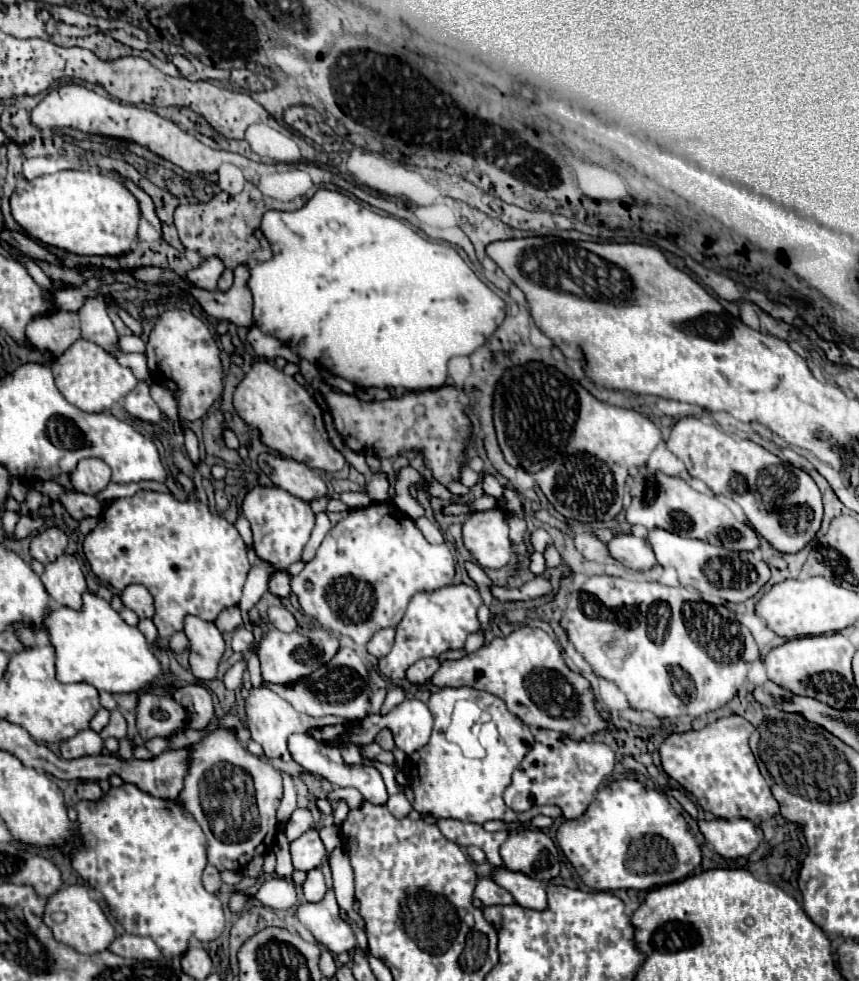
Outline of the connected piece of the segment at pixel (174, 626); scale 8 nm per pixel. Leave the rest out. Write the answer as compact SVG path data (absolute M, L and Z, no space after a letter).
M141 490L133 498L113 500L99 516L97 528L85 536L83 552L91 570L101 578L101 582L115 588L115 592L123 592L129 584L143 584L151 590L157 610L153 622L163 640L169 640L175 632L183 630L183 618L187 614L213 622L223 608L239 604L249 572L247 546L233 524L211 514L211 510L201 502L179 502L169 494L149 490Z

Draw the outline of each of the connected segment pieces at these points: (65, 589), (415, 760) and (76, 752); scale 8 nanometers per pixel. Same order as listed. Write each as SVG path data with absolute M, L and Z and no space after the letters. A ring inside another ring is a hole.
M63 554L55 562L47 564L41 582L57 606L67 606L73 610L83 606L81 596L87 592L87 580L75 556Z
M441 688L439 692L431 694L429 698L429 710L435 718L435 724L433 724L433 734L431 734L431 740L421 748L417 750L413 756L411 756L411 764L407 762L409 766L409 786L415 794L415 800L413 800L413 808L417 812L423 812L423 814L431 814L435 816L437 820L439 818L453 818L453 820L461 820L461 822L475 822L475 824L483 824L487 820L501 820L501 822L515 822L515 820L531 820L533 816L537 814L545 814L549 818L557 818L561 816L561 808L559 806L537 806L533 814L521 814L521 812L513 812L511 808L505 806L503 802L503 790L511 784L511 774L513 770L521 764L521 760L527 756L527 752L531 750L533 746L533 734L529 730L529 726L519 720L515 714L511 714L505 706L503 700L495 698L493 694L487 694L487 692L481 692L481 690L471 690L471 688ZM457 700L471 700L475 702L477 706L481 706L483 712L489 714L489 724L483 724L483 750L485 754L481 758L467 758L463 754L463 750L449 742L445 738L445 732L451 724L451 714L453 714L453 708L455 708L455 702Z
M81 730L75 738L61 742L61 756L67 760L81 758L81 756L97 756L103 752L103 738L89 730Z

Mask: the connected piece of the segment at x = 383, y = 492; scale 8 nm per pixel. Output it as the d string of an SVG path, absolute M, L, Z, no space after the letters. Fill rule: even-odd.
M385 474L369 476L369 480L367 480L367 494L369 494L369 498L373 502L385 502L389 498L387 488L389 488L389 482L387 482Z

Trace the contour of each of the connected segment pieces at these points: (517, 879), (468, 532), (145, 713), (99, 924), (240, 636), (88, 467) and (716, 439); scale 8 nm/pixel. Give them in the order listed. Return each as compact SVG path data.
M505 866L501 868L491 868L491 878L503 886L515 902L523 908L533 908L533 910L545 910L547 908L547 898L545 898L545 884L529 878L523 872L511 872Z
M497 508L471 514L463 522L463 544L483 568L507 566L511 554L505 514Z
M143 694L137 704L137 728L143 740L171 738L187 724L185 708L169 696Z
M65 886L63 890L55 892L45 906L43 920L47 926L51 926L55 938L71 948L75 948L81 954L97 954L109 948L109 944L115 940L115 928L109 922L107 914L101 910L99 902L93 900L83 886Z
M239 626L237 630L233 630L233 650L235 652L247 652L253 644L253 632L249 632L245 626Z
M87 458L79 460L77 468L71 472L71 484L75 492L97 496L101 490L107 488L111 480L111 470L103 460Z
M681 418L673 430L671 436L667 440L667 448L687 466L689 474L693 478L703 480L715 494L723 494L733 498L745 512L747 520L751 522L751 526L771 542L773 548L777 548L779 552L799 552L801 548L807 546L807 542L817 534L821 520L823 520L823 504L821 504L821 492L817 488L817 484L813 482L813 478L801 470L795 468L793 464L787 462L787 466L783 464L781 458L777 458L775 454L771 454L769 450L765 450L763 446L751 442L751 440L739 440L733 438L731 434L721 432L717 426L705 424L699 418Z

